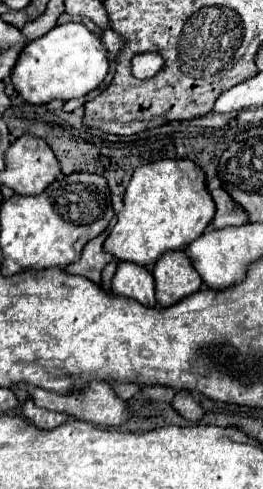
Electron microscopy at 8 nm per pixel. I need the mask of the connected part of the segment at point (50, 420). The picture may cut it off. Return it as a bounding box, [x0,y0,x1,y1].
[23,399,69,431]

